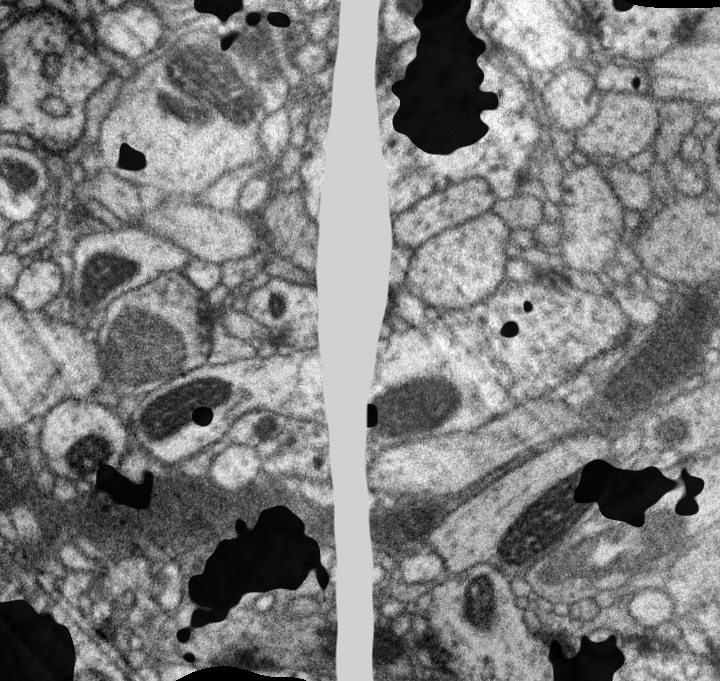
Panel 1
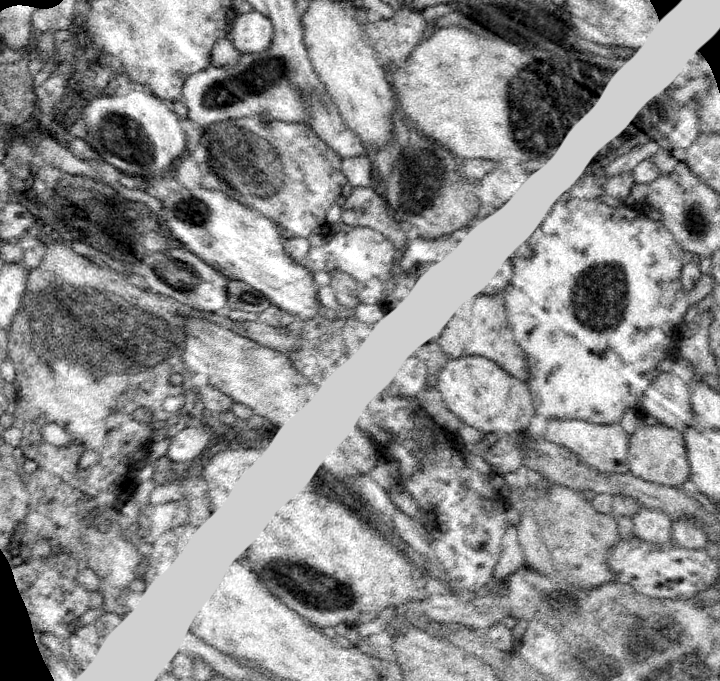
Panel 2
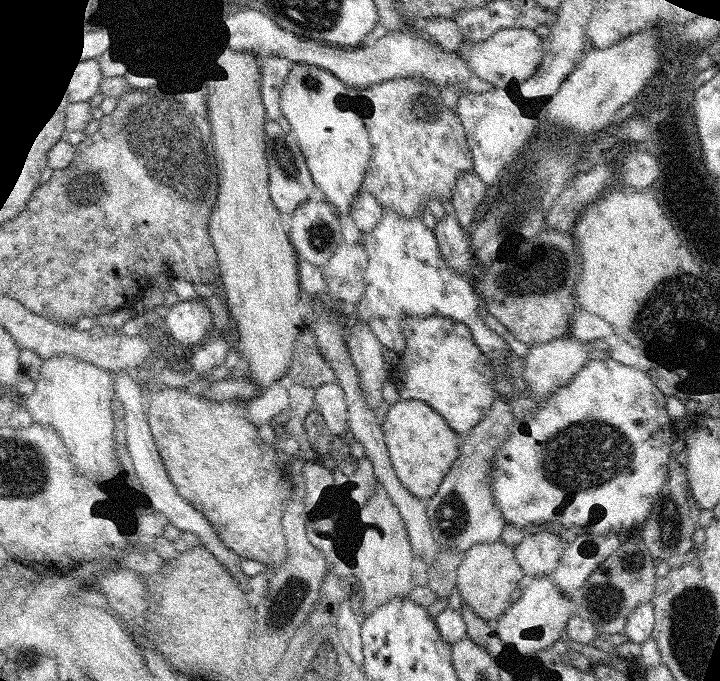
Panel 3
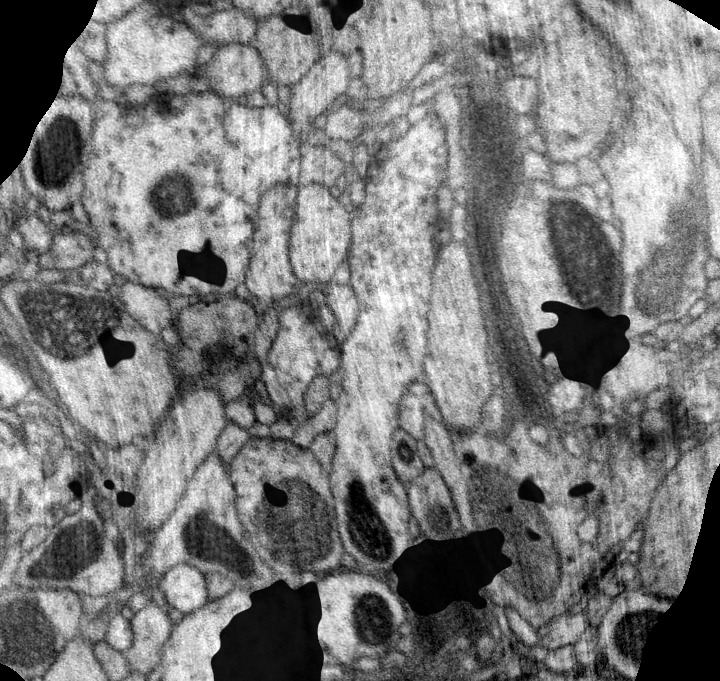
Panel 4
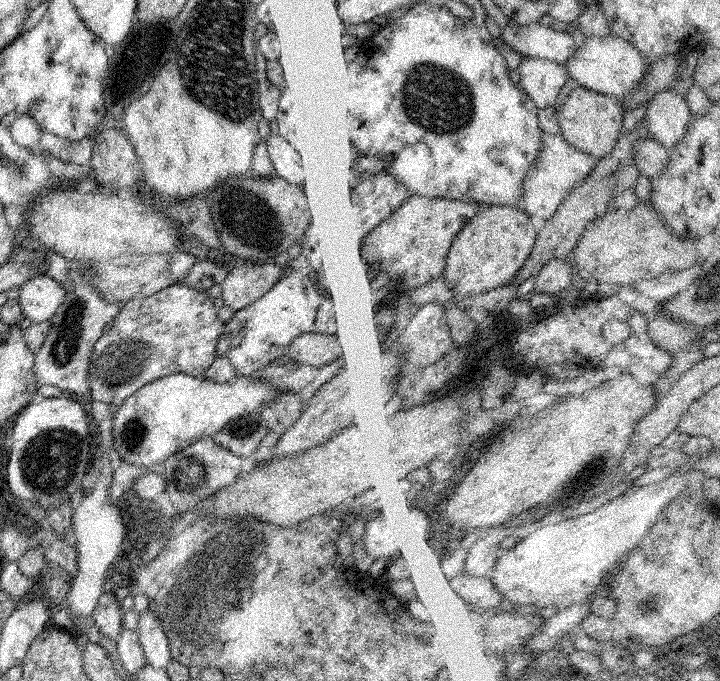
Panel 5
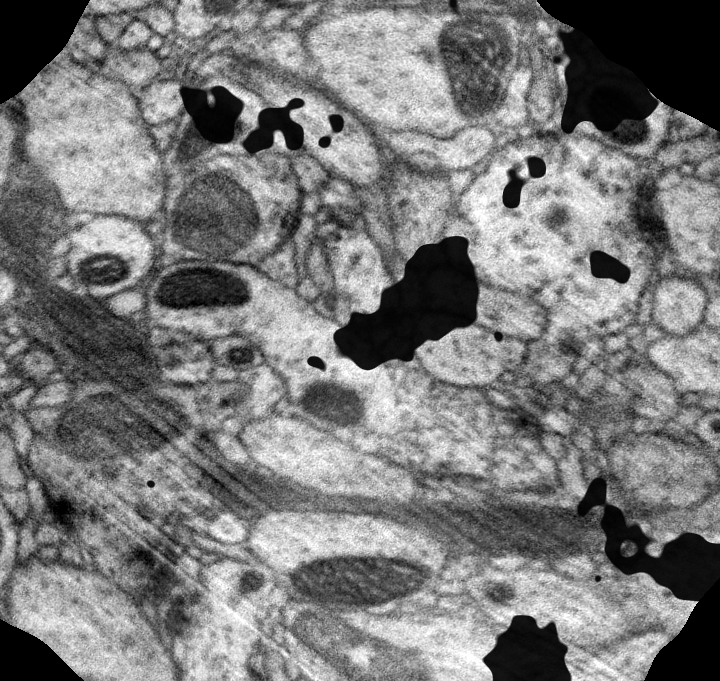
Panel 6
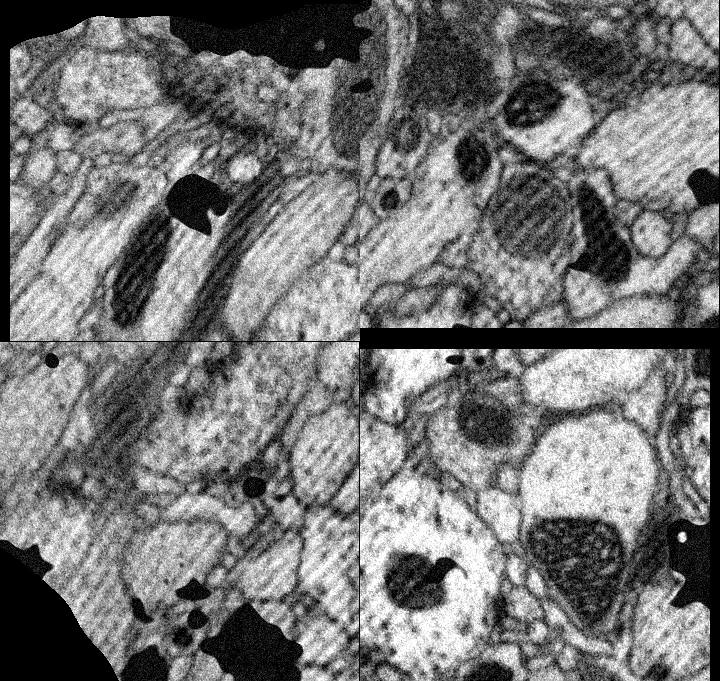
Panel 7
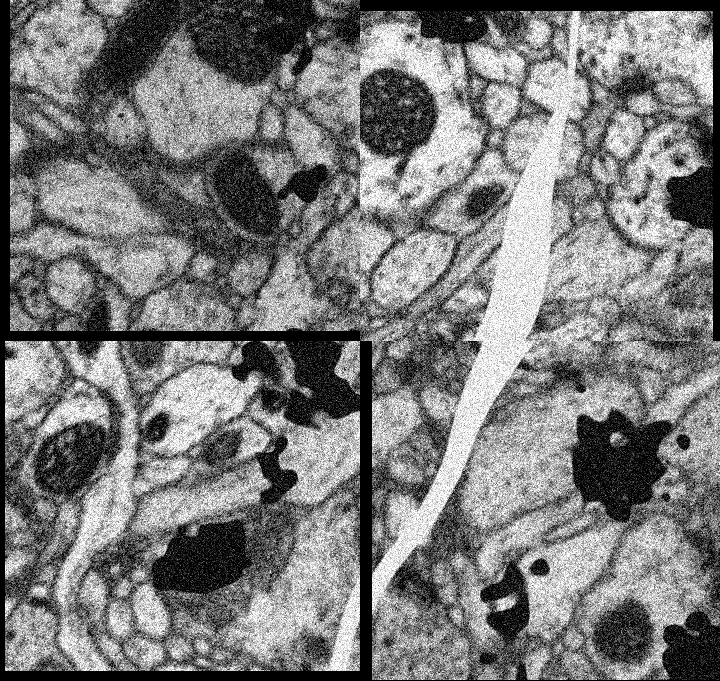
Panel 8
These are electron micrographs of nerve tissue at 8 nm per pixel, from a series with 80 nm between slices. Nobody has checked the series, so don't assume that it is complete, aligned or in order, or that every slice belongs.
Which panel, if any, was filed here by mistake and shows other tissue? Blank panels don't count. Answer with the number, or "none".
none

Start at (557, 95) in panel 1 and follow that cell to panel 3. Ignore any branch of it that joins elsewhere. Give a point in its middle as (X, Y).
(537, 553)

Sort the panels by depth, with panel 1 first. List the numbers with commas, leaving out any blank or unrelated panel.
1, 6, 4, 7, 2, 5, 8, 3

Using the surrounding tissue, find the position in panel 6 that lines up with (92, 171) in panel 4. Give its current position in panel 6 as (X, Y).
(596, 143)

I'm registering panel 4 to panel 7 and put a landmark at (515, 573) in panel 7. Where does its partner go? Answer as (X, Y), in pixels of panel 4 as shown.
(102, 273)

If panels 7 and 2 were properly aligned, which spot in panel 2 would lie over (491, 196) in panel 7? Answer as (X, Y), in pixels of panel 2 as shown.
(240, 207)

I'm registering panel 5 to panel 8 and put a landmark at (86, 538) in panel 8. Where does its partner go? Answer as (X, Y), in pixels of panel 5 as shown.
(88, 560)

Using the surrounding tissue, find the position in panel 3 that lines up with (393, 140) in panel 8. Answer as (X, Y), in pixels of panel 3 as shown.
(557, 451)

